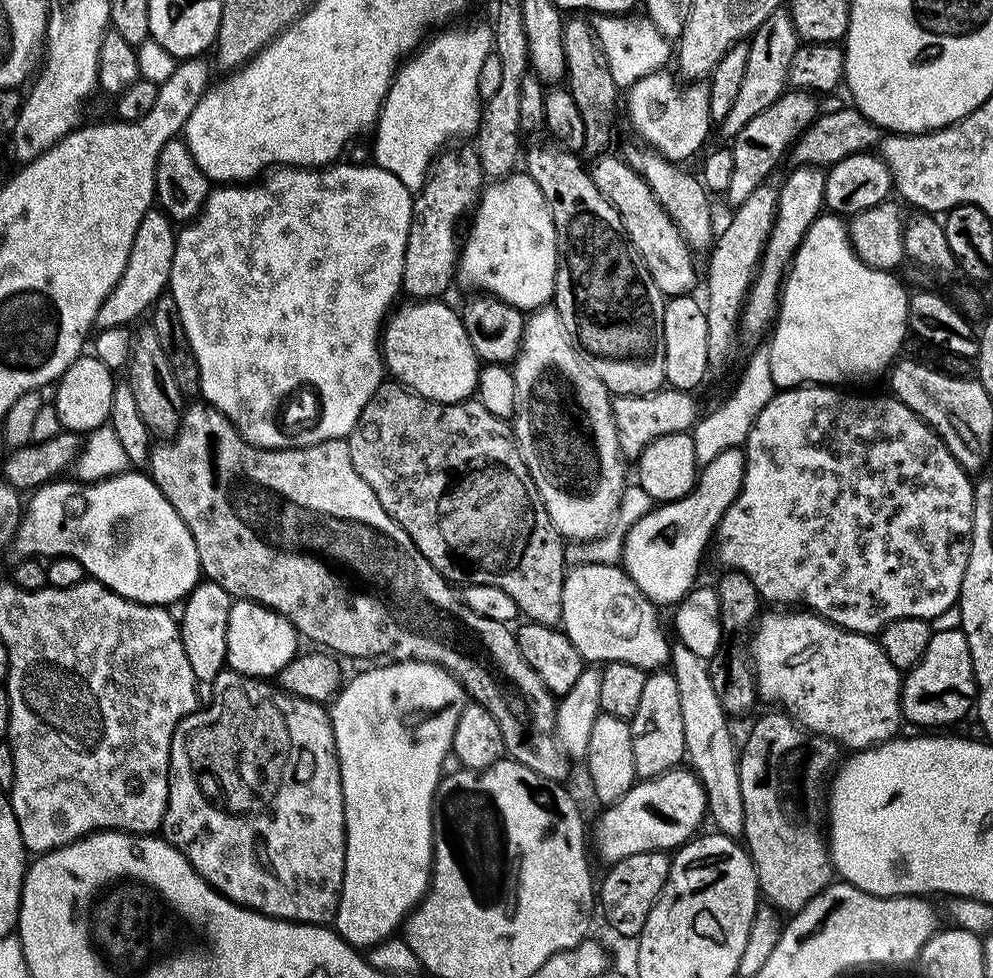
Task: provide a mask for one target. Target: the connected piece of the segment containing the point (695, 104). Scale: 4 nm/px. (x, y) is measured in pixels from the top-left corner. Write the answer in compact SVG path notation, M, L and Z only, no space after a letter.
M666 70L651 72L632 84L627 91L628 114L637 136L649 147L658 149L676 163L692 157L706 142L712 119L709 114L710 92L705 83L692 82L680 91L673 76Z

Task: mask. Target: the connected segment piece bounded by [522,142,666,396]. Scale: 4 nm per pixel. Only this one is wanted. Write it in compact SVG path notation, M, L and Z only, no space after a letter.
M547 142L527 149L522 164L526 175L538 182L548 203L556 231L556 291L554 307L564 329L584 357L588 369L618 396L641 396L665 387L664 306L666 297L658 290L650 270L630 242L618 210L594 186L591 171L580 165L581 157L561 144Z

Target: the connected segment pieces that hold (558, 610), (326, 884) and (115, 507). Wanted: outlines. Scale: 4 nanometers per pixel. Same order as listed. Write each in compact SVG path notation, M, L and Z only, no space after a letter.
M385 382L380 385L380 389L372 395L370 402L362 406L362 414L358 414L358 422L352 427L351 432L346 437L348 449L350 450L350 462L354 462L354 470L362 474L362 482L378 494L378 502L382 502L382 510L394 518L402 530L418 546L418 550L442 574L449 582L456 586L467 586L469 584L485 584L486 586L498 586L498 590L506 590L510 598L514 598L517 609L524 612L529 621L534 624L550 624L553 626L560 624L562 614L562 586L564 585L564 574L566 563L566 541L561 536L560 531L550 522L550 514L546 514L546 506L538 494L538 486L534 486L534 478L530 478L530 470L526 470L526 462L522 458L520 448L516 444L516 433L513 425L503 416L490 414L486 406L475 398L459 400L453 404L443 404L437 400L426 398L422 394L404 387L395 382Z
M231 670L219 672L216 679L210 685L212 691L212 701L199 710L185 716L180 721L179 726L174 730L174 738L170 746L170 766L168 767L168 805L162 825L163 839L169 844L183 852L184 857L192 864L192 868L199 876L206 881L216 892L220 892L227 900L232 900L242 908L251 908L254 912L261 912L263 916L270 916L274 920L290 920L297 924L314 924L317 926L328 926L336 919L336 911L340 905L340 895L342 894L342 882L344 881L344 867L346 866L346 830L344 829L344 795L342 794L342 778L340 777L340 759L336 757L336 743L334 742L334 730L332 729L332 718L329 709L323 704L315 704L309 700L303 700L297 696L291 696L288 692L282 691L275 683L264 678L255 676L243 676Z
M129 470L95 482L57 478L35 489L27 497L14 537L14 548L24 558L43 557L47 548L49 557L74 558L82 562L85 573L91 579L105 584L128 600L137 600L139 604L167 606L183 601L202 580L198 550L186 522L182 522L178 510L174 510L162 490L158 490L151 475L140 470Z

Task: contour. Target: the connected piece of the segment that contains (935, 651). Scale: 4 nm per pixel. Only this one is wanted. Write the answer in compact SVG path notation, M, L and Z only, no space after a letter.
M959 628L933 631L930 646L926 646L926 654L903 677L900 685L900 710L905 721L917 724L917 729L932 730L942 724L959 725L976 707L976 679L974 678L974 662L970 654L970 642L966 642L966 634Z

